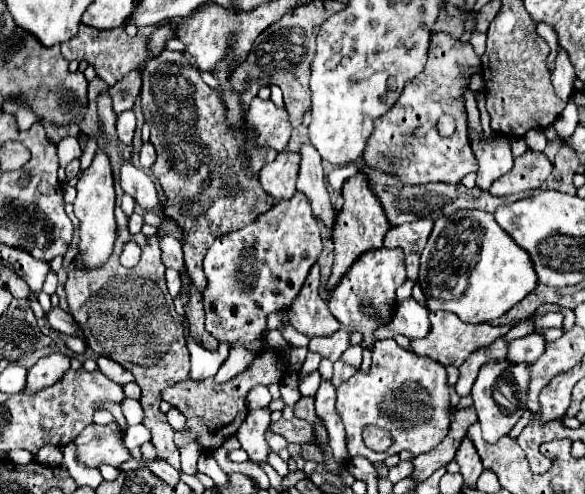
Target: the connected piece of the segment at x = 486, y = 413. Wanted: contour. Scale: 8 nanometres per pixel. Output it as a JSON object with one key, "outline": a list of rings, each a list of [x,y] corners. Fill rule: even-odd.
{"outline":[[[497,361],[497,363],[487,363],[485,367],[481,367],[479,371],[479,377],[477,381],[473,383],[473,389],[471,389],[471,397],[473,397],[473,407],[477,411],[477,419],[481,423],[481,431],[483,431],[483,439],[487,443],[497,443],[503,435],[507,435],[513,425],[521,419],[521,415],[525,413],[525,395],[527,395],[527,383],[529,383],[529,371],[525,369],[527,365],[511,365],[511,363],[505,363],[505,361]],[[499,377],[507,377],[513,385],[515,385],[515,393],[517,393],[517,399],[519,399],[519,405],[513,413],[505,413],[493,399],[493,387],[497,383]]]}

